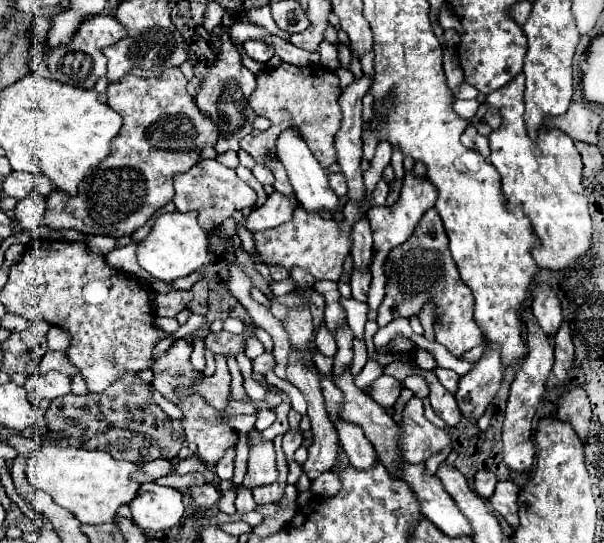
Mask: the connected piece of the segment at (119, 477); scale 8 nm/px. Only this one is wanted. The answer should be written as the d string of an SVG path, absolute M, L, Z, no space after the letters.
M46 429L46 433L34 433L30 439L34 439L40 445L40 449L34 451L26 461L26 477L32 487L48 493L64 509L68 509L68 511L108 511L108 519L114 519L118 507L126 505L134 499L140 485L130 479L130 473L138 471L136 463L116 461L106 451L86 451L82 447L72 447L66 443L64 437L60 437L58 433L50 431L50 429Z

